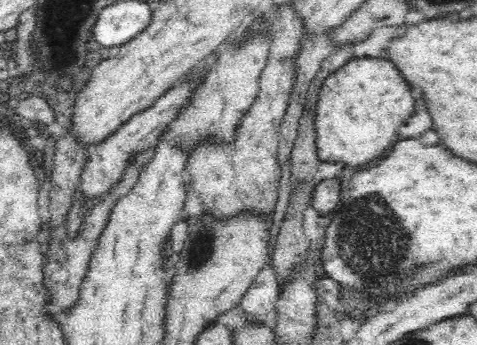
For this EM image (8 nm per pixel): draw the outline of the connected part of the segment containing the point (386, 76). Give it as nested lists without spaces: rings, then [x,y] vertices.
[[[352,57],[324,79],[315,112],[315,135],[317,155],[322,162],[343,162],[346,166],[357,166],[385,156],[388,146],[398,140],[398,128],[414,114],[414,96],[404,76],[396,66],[384,57]]]

